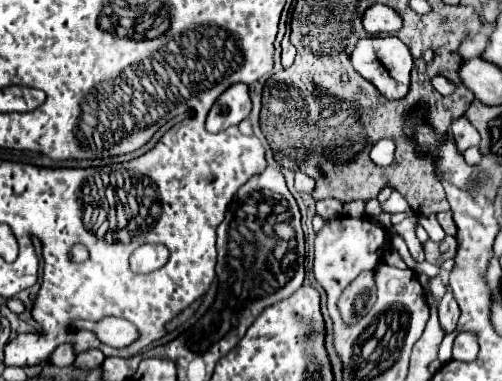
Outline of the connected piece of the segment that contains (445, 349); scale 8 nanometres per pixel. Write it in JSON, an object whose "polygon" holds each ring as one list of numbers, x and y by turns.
{"polygon":[[452,332,452,334,446,334,446,336,444,336,444,340,442,340,442,344,440,344,440,352,438,352,440,364,446,364,446,362,450,360,450,356,452,356,452,338,454,338,456,334,458,334,458,332]]}

